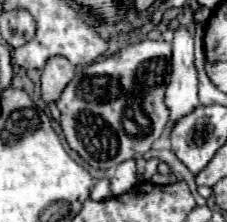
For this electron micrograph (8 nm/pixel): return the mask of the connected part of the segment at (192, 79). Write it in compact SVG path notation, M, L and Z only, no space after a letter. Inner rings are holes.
M186 28L174 32L172 42L172 78L166 90L170 112L168 130L198 106L198 74L194 68L194 40Z

